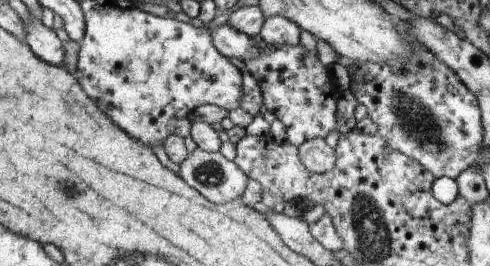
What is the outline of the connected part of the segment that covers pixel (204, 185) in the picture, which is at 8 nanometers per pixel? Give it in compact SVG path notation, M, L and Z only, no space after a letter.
M196 148L179 166L178 174L215 204L240 199L248 183L247 172L219 151Z

